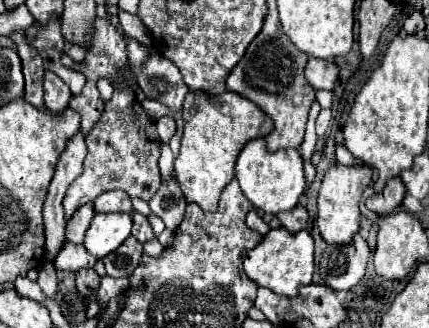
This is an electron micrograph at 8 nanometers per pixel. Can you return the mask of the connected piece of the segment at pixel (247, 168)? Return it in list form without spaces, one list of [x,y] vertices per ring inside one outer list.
[[[251,139],[239,153],[235,165],[235,177],[241,185],[243,195],[251,201],[251,205],[261,213],[279,213],[289,211],[297,205],[301,193],[305,191],[305,175],[303,161],[297,149],[279,149],[275,153],[267,151],[263,139]]]

